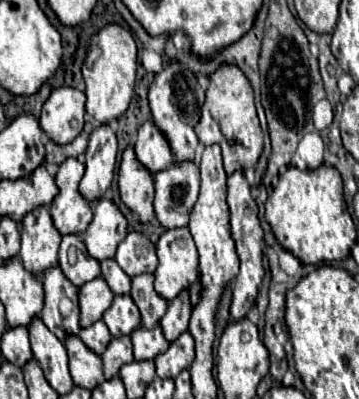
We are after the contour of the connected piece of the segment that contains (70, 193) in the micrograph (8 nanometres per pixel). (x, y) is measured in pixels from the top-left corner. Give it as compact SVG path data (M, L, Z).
M67 157L57 171L59 193L49 205L55 227L61 233L83 235L93 217L91 203L79 193L79 181L85 173L85 163L77 157Z

